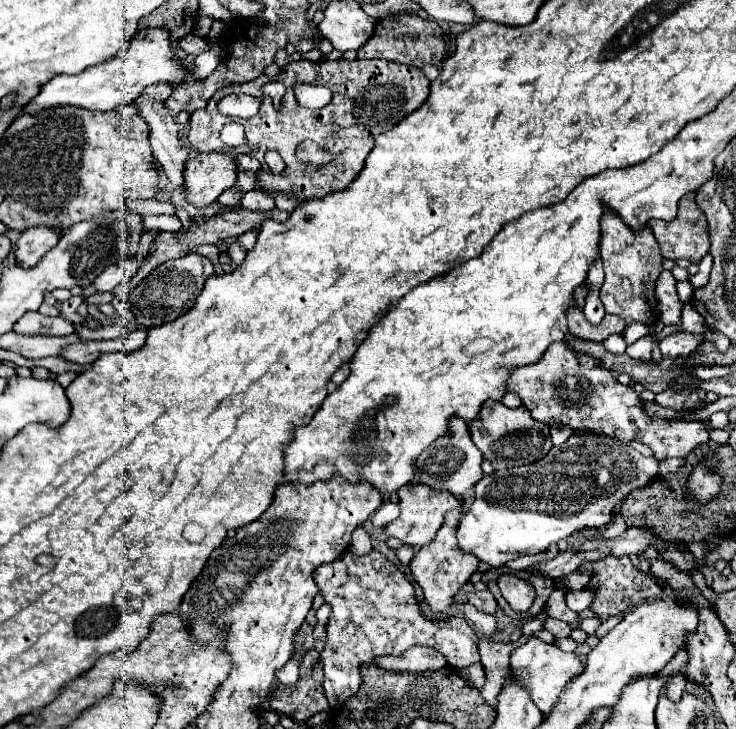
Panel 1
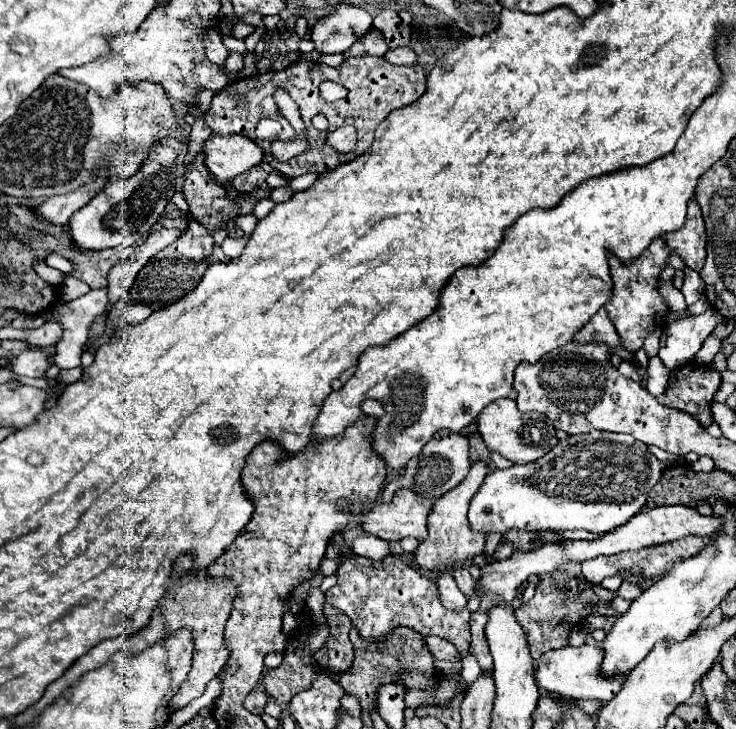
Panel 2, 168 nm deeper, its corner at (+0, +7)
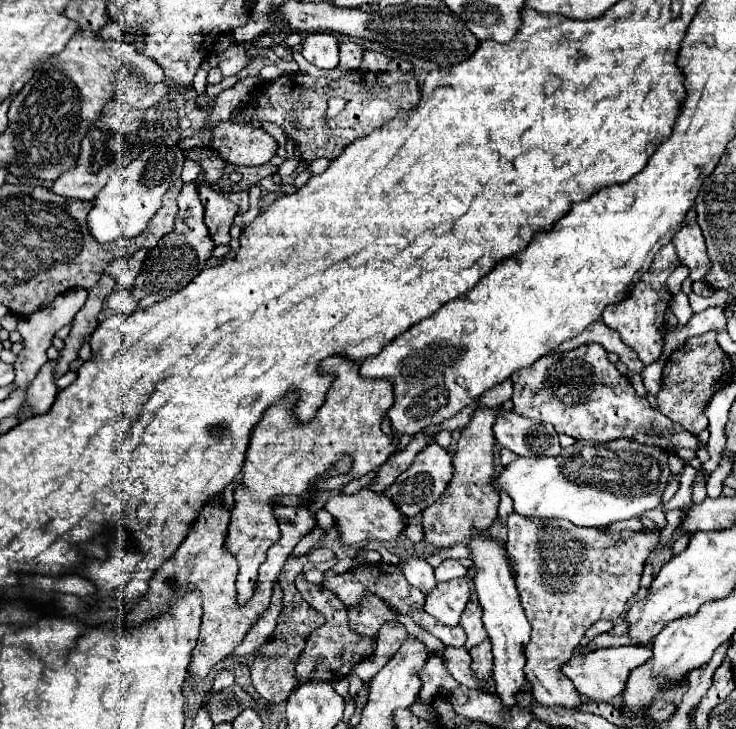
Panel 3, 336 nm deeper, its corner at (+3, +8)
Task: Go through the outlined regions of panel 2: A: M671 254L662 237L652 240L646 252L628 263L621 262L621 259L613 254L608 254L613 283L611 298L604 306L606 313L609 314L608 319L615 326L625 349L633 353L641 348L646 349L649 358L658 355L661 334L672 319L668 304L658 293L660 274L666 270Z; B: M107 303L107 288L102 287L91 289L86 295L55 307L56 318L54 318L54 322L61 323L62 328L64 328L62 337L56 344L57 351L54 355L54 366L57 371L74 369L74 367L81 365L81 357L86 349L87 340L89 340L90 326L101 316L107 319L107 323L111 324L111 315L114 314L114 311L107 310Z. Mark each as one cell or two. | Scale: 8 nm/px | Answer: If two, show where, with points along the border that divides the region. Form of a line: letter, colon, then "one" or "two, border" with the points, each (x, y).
A: one
B: one

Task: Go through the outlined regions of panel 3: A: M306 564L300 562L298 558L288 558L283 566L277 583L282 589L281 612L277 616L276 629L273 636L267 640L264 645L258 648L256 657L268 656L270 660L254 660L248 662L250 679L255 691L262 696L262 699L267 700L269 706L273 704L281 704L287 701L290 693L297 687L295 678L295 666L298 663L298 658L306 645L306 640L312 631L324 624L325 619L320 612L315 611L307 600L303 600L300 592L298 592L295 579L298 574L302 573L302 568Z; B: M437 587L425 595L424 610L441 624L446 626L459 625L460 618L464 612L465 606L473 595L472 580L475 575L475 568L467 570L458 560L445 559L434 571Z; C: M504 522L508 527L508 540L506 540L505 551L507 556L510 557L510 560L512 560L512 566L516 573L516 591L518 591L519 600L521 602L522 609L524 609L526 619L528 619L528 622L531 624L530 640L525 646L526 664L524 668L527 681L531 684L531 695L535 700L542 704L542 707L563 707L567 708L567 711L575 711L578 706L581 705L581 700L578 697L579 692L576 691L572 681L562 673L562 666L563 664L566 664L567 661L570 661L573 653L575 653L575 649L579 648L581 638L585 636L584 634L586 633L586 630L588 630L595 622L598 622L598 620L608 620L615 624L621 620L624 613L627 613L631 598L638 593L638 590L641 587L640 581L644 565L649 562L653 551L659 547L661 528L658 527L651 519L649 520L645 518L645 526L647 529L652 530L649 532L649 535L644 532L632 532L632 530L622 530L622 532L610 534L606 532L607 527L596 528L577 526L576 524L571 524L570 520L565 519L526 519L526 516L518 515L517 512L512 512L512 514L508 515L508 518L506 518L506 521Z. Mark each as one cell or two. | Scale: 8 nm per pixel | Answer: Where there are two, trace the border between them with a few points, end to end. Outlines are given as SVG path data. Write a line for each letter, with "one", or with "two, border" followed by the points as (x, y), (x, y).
A: one
B: two, border (467, 570), (459, 578), (437, 583)
C: one

